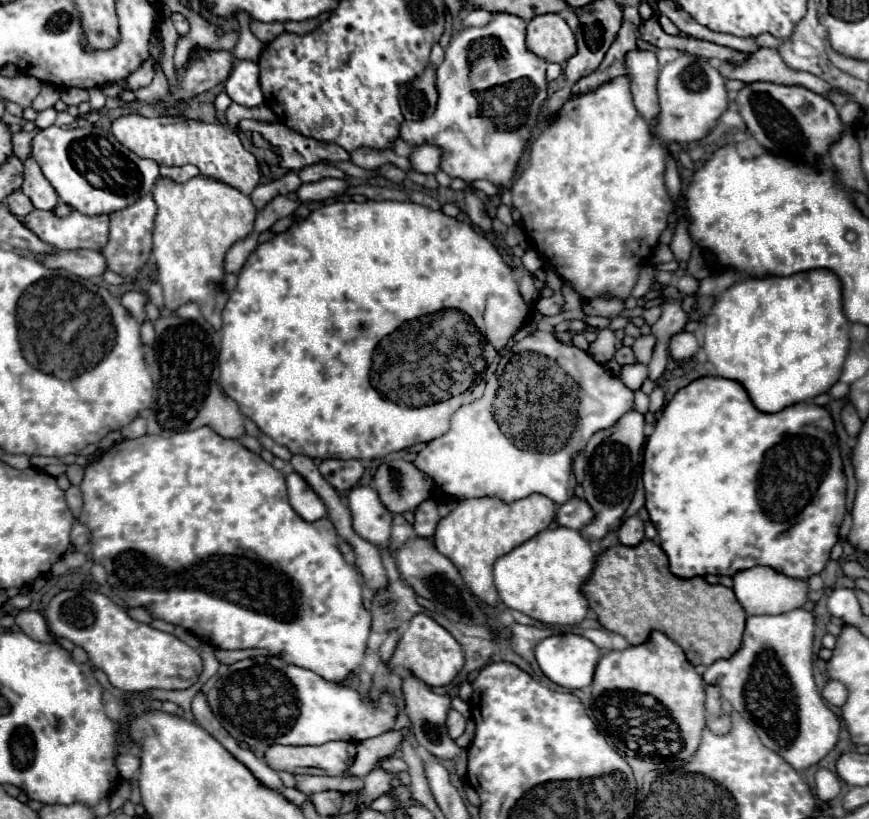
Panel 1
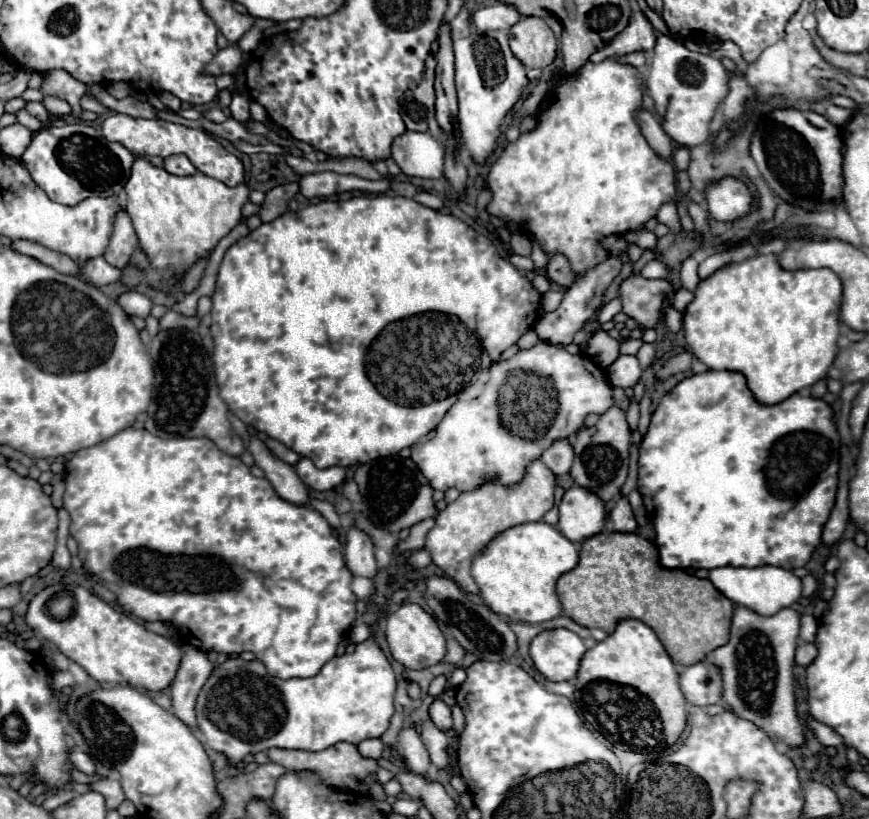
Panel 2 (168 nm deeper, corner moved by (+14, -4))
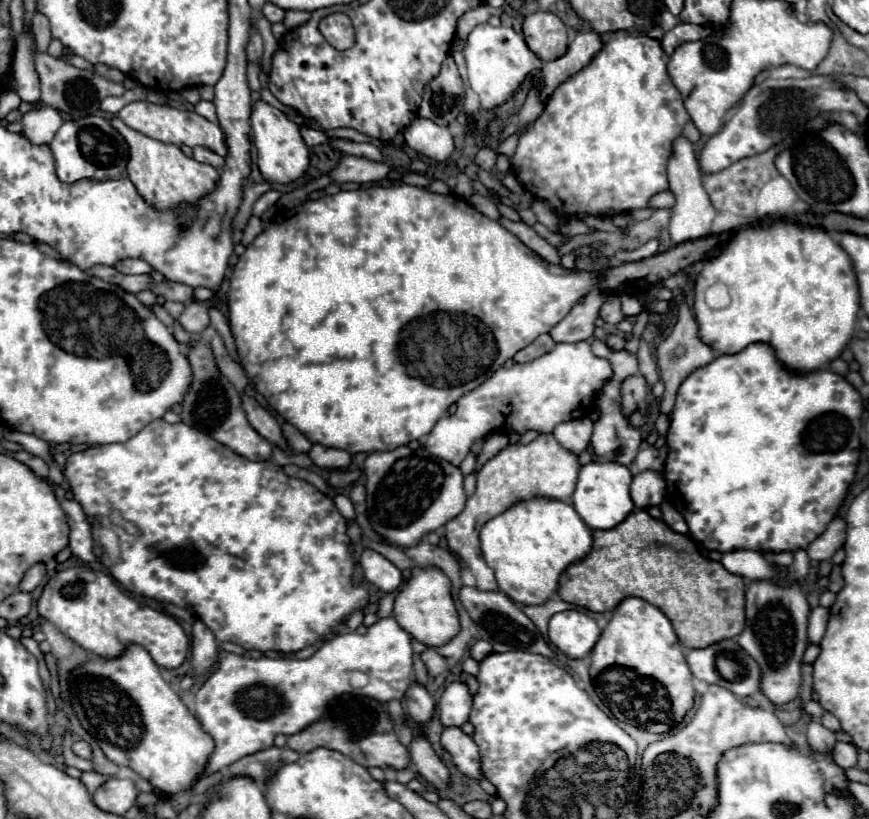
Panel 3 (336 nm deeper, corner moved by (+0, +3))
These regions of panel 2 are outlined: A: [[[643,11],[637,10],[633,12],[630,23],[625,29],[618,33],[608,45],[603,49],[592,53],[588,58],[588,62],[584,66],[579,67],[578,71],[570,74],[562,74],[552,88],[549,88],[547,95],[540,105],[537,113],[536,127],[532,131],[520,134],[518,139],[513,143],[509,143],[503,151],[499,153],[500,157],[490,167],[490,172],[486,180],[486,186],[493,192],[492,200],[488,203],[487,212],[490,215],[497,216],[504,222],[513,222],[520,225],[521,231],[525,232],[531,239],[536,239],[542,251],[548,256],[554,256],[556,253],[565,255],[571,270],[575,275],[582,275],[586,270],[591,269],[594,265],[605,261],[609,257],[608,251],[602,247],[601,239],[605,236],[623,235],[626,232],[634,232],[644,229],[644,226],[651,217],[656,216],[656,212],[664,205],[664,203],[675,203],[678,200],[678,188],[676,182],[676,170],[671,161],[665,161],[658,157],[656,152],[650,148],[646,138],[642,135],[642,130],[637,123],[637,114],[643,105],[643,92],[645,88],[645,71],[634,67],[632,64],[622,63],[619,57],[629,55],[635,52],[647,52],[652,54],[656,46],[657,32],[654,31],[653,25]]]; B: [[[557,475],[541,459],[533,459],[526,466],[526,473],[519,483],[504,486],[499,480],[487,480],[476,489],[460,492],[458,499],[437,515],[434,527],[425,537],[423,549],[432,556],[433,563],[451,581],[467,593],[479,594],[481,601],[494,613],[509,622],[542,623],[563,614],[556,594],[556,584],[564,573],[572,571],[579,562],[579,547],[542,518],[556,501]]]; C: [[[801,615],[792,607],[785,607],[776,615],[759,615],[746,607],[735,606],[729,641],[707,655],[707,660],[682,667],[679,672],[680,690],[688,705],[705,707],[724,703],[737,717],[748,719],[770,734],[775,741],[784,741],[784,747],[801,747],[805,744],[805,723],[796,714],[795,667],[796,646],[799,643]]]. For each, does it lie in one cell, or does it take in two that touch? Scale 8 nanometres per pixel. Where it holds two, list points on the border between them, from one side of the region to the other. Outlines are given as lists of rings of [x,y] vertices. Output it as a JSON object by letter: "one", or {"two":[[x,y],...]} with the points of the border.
{"A":{"two":[[617,59],[610,57],[604,58],[599,62],[588,62]]},"B":{"two":[[541,520],[519,522],[499,531],[473,557],[470,574],[478,587],[479,593]]},"C":{"two":[[707,660],[712,662],[721,672],[723,702]]}}

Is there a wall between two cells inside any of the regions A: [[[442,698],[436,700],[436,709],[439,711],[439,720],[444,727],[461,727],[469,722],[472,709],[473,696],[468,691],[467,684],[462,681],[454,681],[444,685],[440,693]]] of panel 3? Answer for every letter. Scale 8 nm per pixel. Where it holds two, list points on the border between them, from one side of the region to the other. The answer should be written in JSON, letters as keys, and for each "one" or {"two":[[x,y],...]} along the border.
{"A":"one"}

